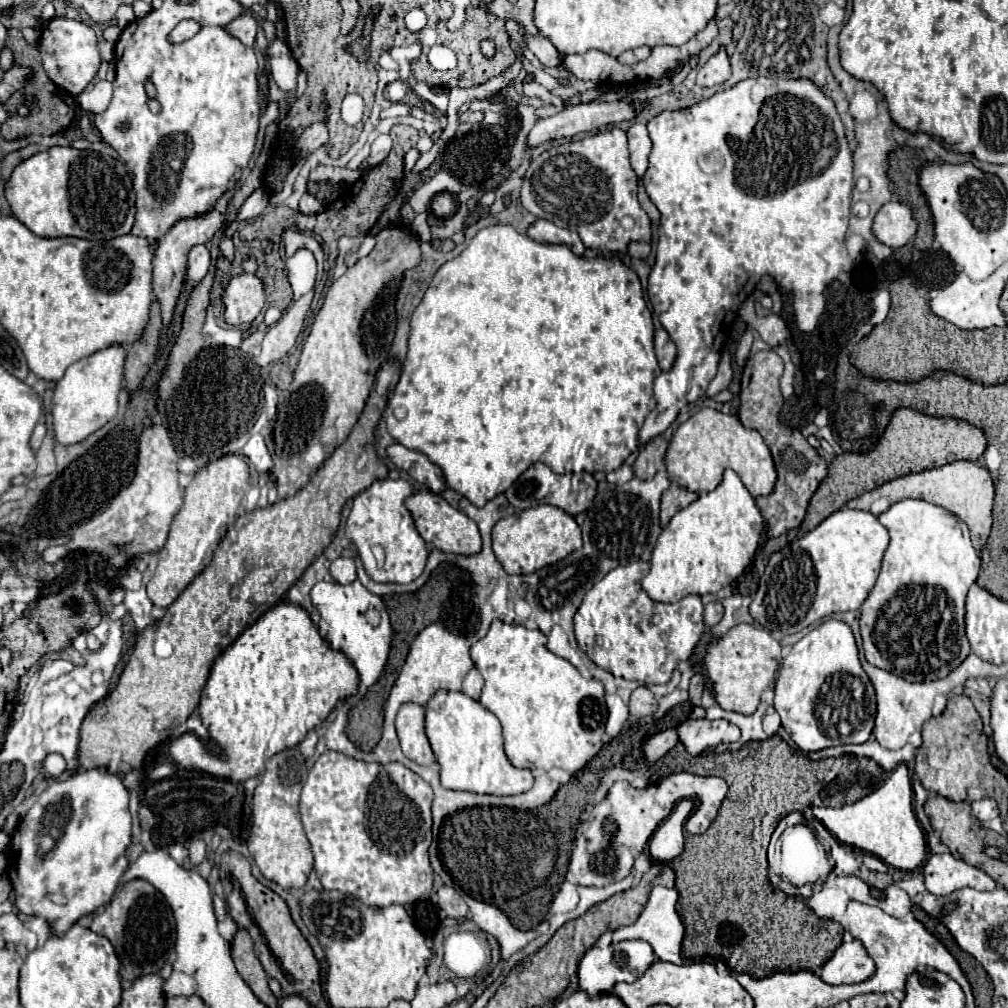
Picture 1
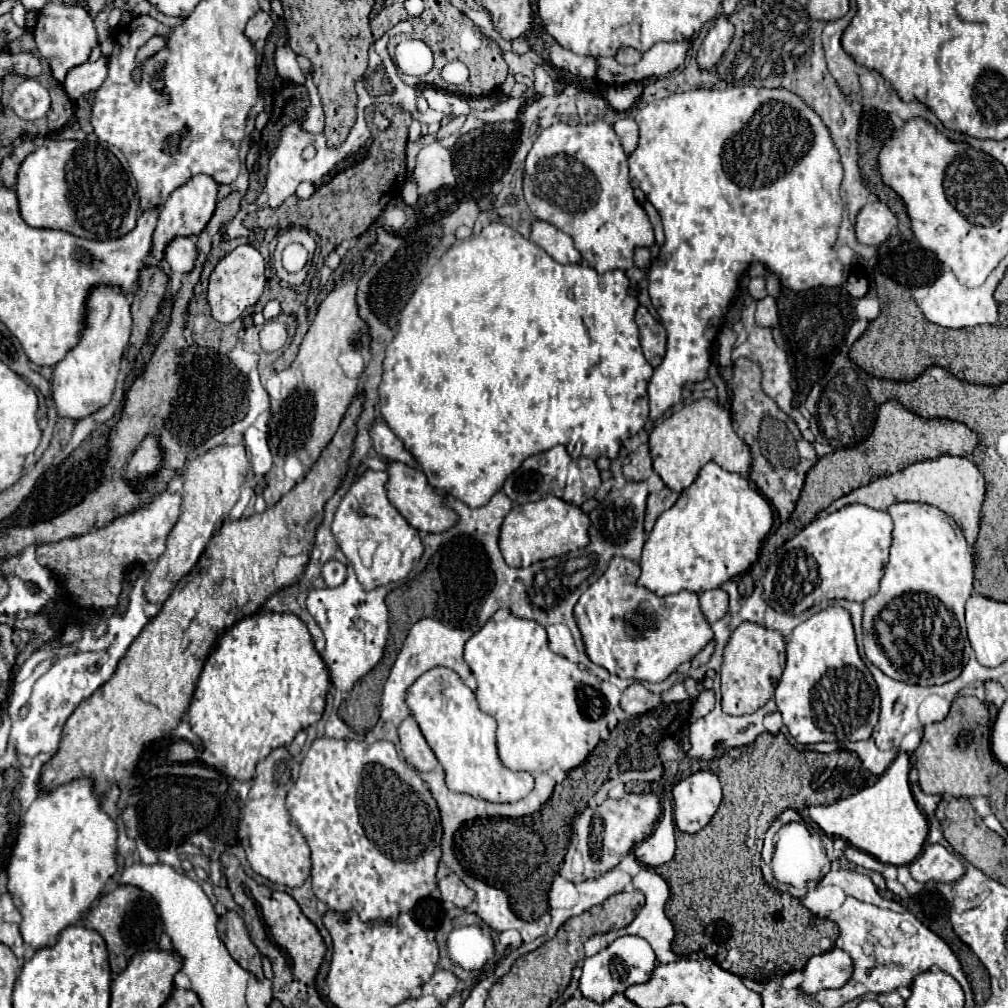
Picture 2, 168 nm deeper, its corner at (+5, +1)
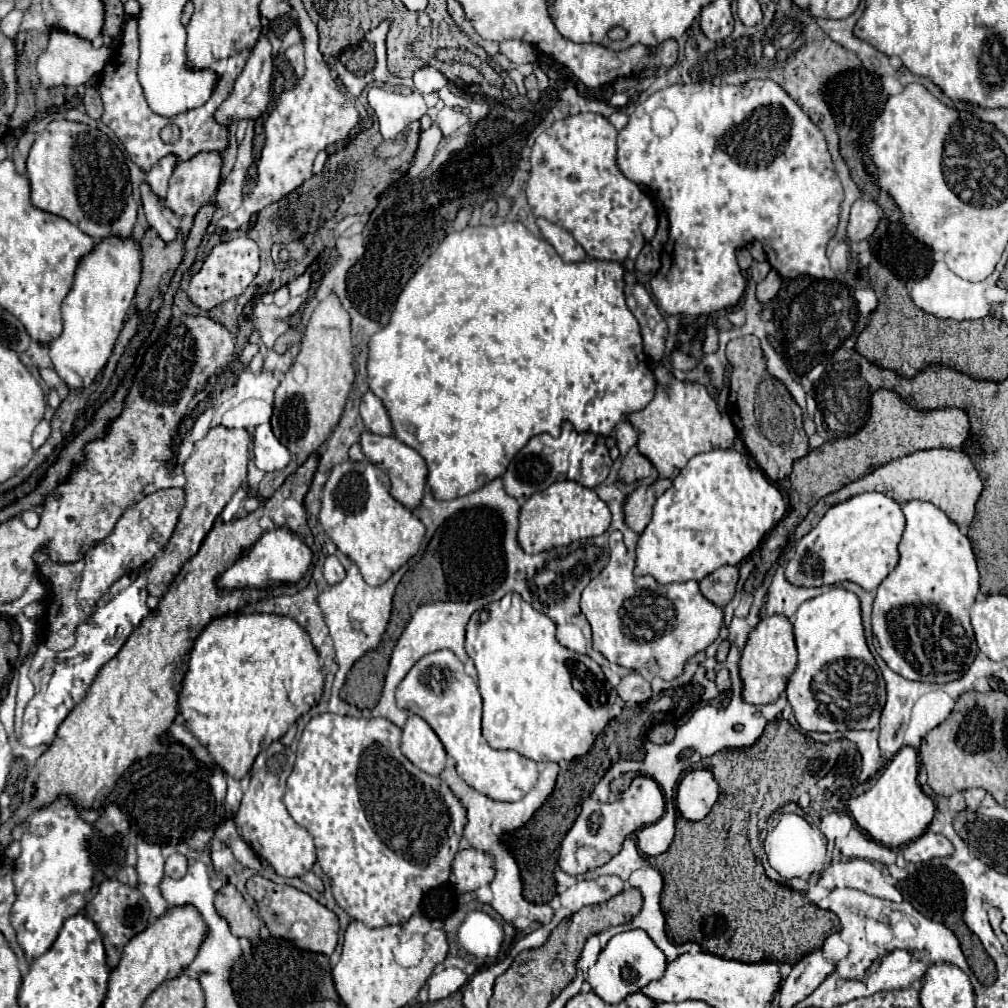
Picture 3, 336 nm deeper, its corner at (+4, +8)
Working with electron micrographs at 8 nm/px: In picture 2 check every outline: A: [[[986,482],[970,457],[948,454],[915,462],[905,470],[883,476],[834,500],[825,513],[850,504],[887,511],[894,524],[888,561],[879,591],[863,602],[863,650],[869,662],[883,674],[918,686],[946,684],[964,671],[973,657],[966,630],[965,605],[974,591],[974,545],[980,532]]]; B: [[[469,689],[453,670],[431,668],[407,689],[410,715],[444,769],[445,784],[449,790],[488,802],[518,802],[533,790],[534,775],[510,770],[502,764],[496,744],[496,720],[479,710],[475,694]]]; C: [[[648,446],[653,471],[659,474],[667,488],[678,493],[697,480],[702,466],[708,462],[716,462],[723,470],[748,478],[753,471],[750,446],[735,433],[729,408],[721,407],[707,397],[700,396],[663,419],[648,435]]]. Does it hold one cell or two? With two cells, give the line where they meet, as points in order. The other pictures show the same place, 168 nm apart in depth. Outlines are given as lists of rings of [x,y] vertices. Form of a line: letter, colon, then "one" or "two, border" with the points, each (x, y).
A: two, border (885, 510), (896, 501), (920, 501), (934, 505), (953, 520), (964, 539), (973, 547)
B: one
C: one

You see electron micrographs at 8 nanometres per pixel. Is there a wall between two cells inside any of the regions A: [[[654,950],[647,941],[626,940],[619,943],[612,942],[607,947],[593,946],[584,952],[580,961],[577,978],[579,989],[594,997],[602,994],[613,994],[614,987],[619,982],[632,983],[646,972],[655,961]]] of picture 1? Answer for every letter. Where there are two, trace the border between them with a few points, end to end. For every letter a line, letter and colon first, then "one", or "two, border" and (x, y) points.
A: one

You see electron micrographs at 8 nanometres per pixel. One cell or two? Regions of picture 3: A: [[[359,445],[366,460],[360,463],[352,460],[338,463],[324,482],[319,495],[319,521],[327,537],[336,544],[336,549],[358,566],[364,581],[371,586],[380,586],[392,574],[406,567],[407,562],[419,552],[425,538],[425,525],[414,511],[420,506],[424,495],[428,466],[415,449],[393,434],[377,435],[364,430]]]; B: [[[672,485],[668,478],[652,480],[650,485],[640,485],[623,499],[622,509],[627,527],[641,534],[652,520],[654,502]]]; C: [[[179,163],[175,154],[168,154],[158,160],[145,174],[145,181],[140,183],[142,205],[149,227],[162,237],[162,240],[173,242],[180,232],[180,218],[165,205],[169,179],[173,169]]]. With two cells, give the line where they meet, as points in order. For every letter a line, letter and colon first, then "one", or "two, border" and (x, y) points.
A: two, border (366, 460), (376, 464), (386, 473), (390, 482), (389, 492), (399, 502), (413, 511)
B: one
C: two, border (145, 181), (153, 192), (159, 197), (164, 198)

